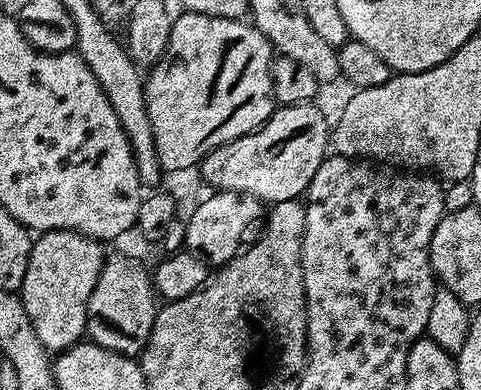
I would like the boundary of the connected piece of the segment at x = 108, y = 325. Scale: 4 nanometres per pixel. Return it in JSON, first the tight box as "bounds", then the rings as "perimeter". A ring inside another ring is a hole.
{"bounds":[86,253,158,356],"perimeter":[[[114,253],[105,258],[96,287],[89,297],[86,312],[87,336],[97,345],[116,350],[126,356],[141,354],[151,335],[152,323],[158,312],[156,293],[149,268],[145,269],[134,257],[126,253]]]}

